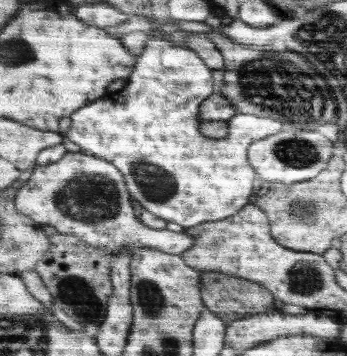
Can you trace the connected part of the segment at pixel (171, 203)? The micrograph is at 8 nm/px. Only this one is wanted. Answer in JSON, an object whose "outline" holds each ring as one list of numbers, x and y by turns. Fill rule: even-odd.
{"outline":[[151,37,146,42,143,52,138,56,136,65,133,67,132,73,127,78,124,89,116,92,110,92,105,99,95,99,94,102,87,103,80,110,76,110,72,114,72,123,70,130,65,133,66,139,76,143,82,151,87,154,95,155,100,159,108,160,113,163,118,171,124,176,125,186,128,188,132,199,136,200,143,209,147,209,152,215,165,219,167,222,172,221,178,223,183,228,194,227,204,222,215,222,226,219,234,213,238,213,244,205,248,205,252,189,254,189,254,179,258,177,257,173,248,163,247,149,253,141,264,139,269,135,280,133,287,127,281,121,268,117,256,117,248,113,236,113,228,122,228,133,223,138,214,138,208,135,202,135,199,130,199,125,204,122,199,119,200,104,213,92,213,78,211,77,212,70,202,61,202,58,190,48,180,45,171,44,163,39,163,37]]}

